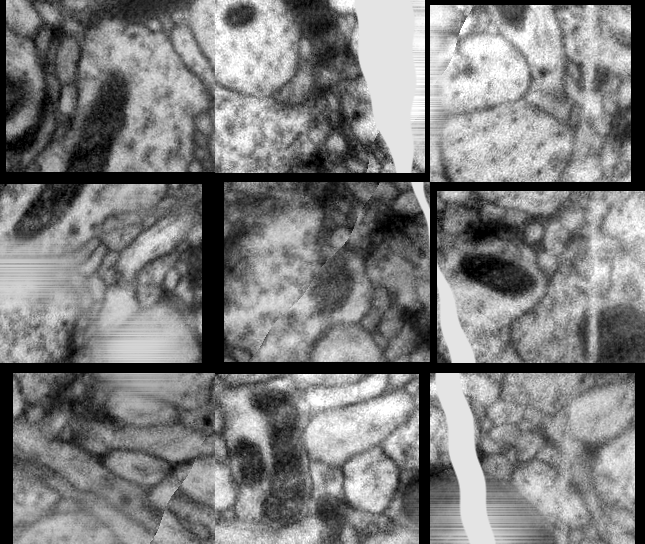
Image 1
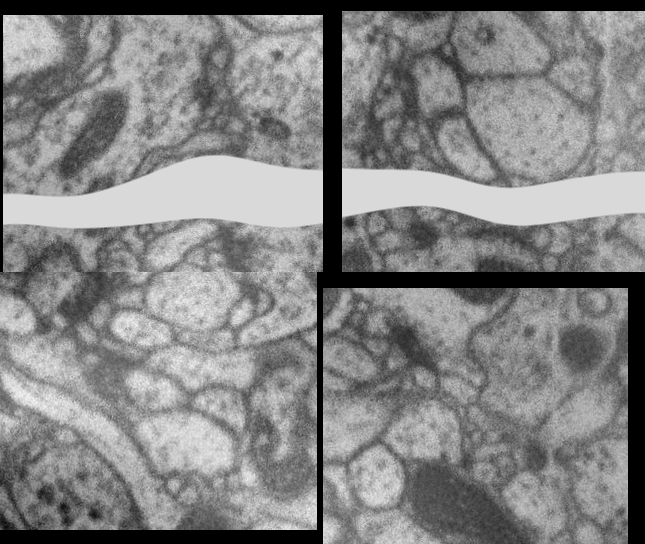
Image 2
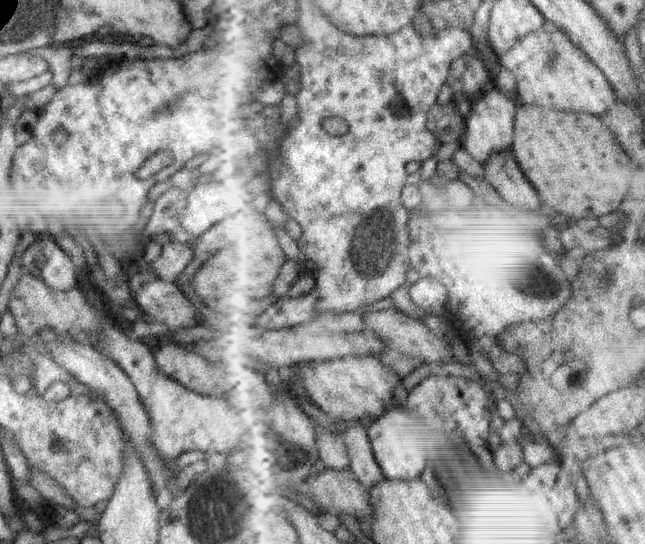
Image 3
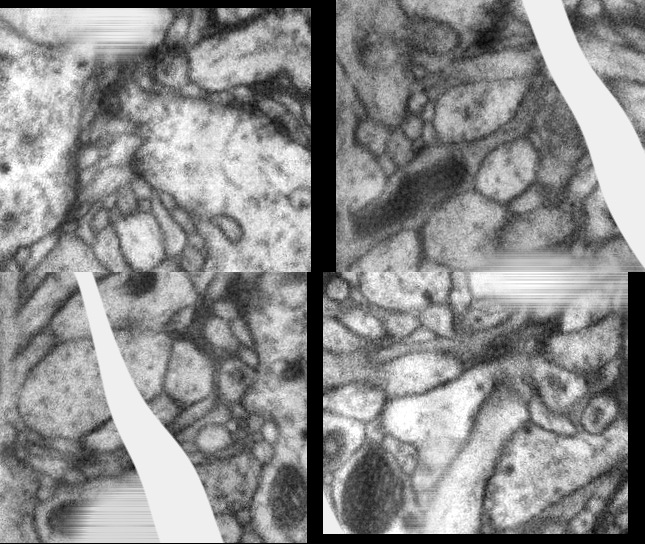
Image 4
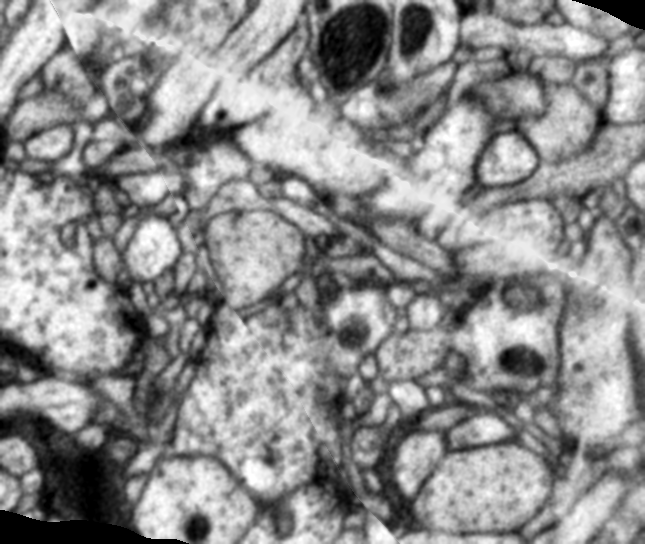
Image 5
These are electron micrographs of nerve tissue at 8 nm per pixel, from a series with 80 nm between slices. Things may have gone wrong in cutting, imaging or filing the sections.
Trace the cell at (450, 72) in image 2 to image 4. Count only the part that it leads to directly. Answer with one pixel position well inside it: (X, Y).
(189, 378)

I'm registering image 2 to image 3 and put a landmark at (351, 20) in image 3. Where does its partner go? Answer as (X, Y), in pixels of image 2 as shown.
(266, 22)

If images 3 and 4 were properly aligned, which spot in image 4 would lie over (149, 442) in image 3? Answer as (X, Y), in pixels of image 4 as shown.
(456, 450)

